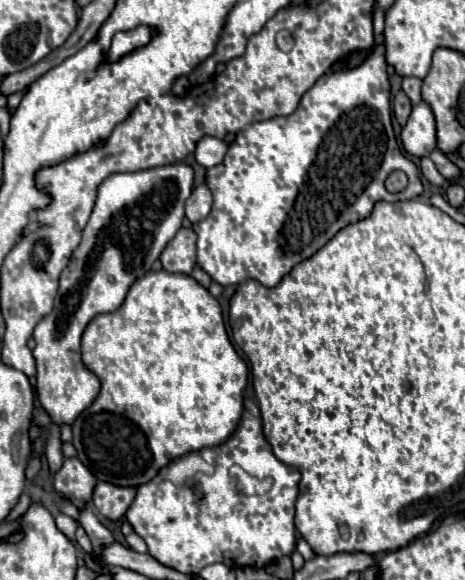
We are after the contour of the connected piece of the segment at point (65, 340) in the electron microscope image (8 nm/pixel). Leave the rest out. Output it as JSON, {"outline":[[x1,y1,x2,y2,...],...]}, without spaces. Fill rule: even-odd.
{"outline":[[184,163,114,173,98,189,98,197,82,231,82,241,60,275,54,309,34,329,38,401,54,425,72,425,100,391,98,377,82,365,80,337,94,315,116,311,130,285,146,275,166,243,182,227,184,203,194,187,194,171]]}

